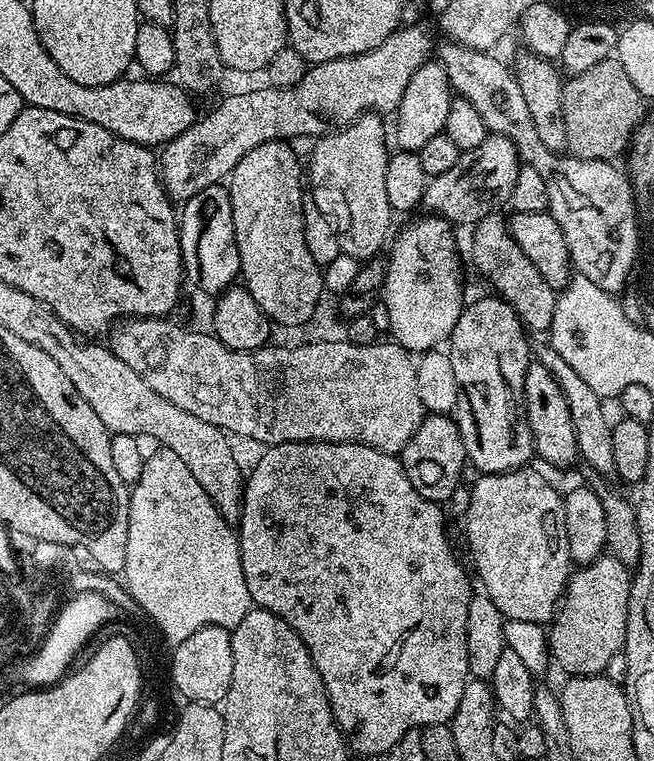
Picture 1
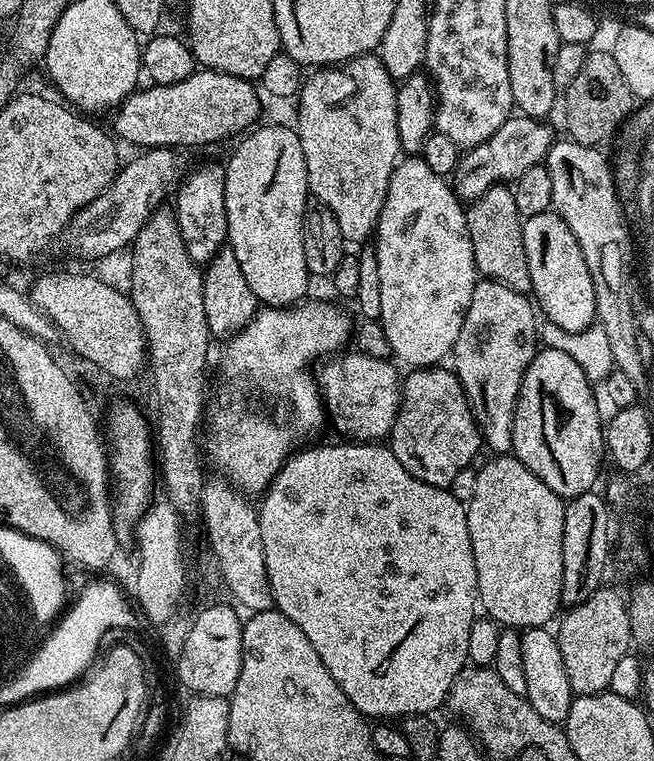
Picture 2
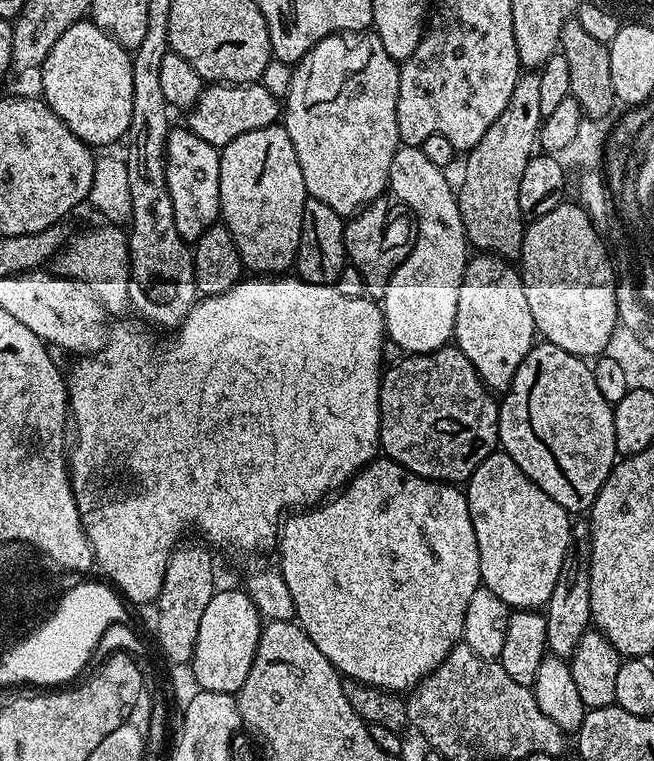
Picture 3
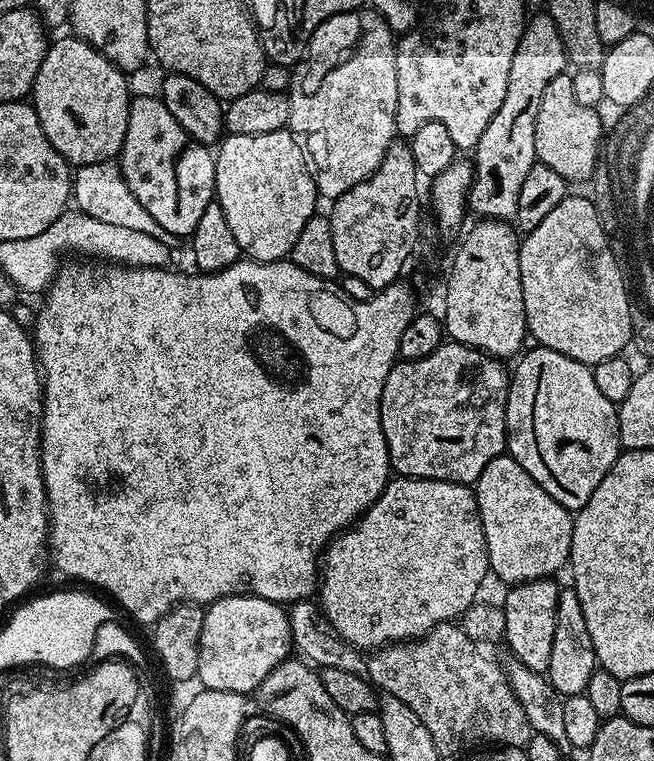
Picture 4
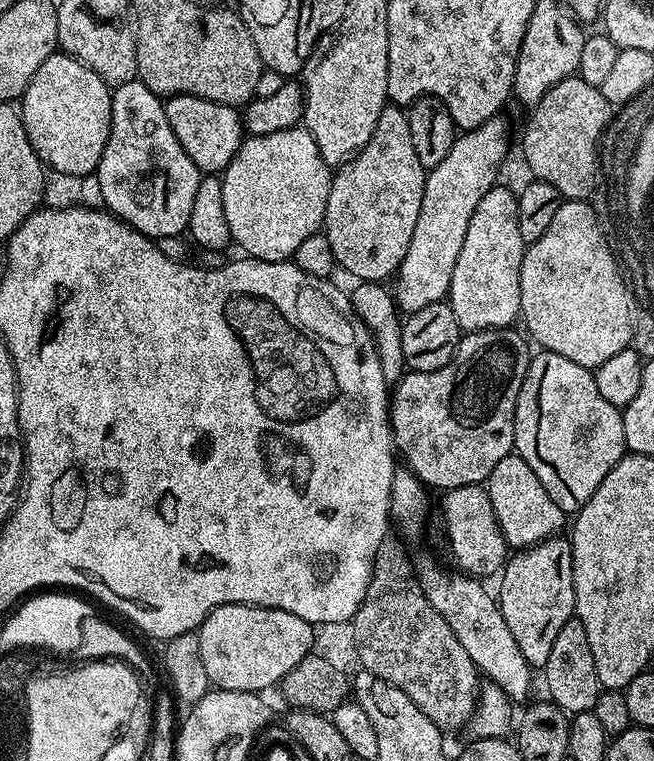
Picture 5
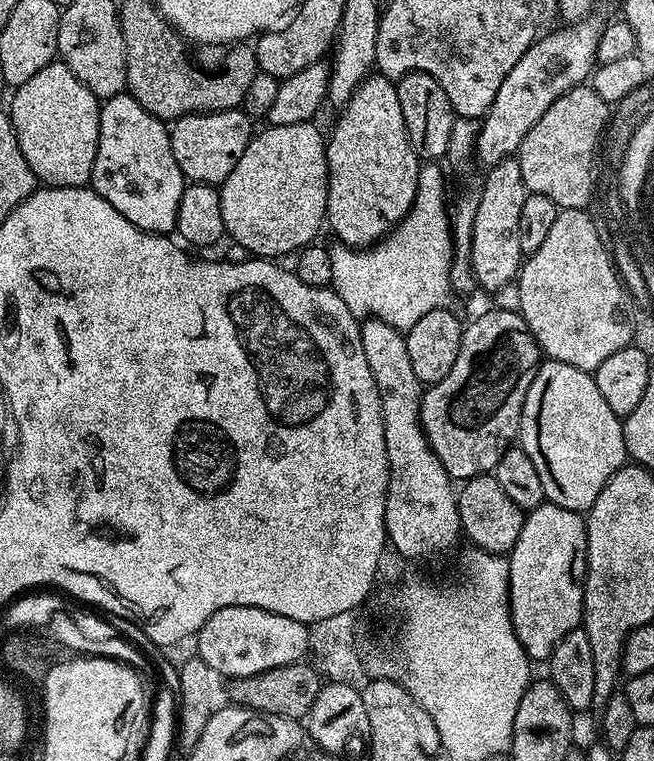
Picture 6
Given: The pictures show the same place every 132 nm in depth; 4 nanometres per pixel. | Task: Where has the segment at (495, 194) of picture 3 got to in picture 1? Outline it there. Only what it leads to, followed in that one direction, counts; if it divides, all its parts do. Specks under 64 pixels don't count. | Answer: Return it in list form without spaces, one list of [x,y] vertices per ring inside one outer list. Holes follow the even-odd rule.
[[[493,214],[479,220],[471,232],[472,260],[477,270],[492,283],[491,291],[519,314],[529,333],[547,333],[554,322],[557,289],[552,288],[550,282],[538,274],[534,262],[522,254],[522,246],[514,242],[512,233],[508,231],[508,220],[500,214]]]

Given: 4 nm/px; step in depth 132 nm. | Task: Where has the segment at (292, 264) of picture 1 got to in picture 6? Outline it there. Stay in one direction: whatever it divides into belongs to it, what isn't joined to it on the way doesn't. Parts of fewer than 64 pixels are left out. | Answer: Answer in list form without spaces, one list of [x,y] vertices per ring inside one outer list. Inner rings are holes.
[[[305,122],[303,124],[295,124],[294,126],[278,126],[273,124],[265,127],[265,132],[257,131],[253,135],[252,141],[246,146],[246,150],[242,150],[242,158],[238,158],[238,166],[234,166],[234,170],[230,170],[230,174],[225,178],[223,184],[219,185],[218,191],[220,201],[222,202],[222,222],[224,223],[224,231],[240,248],[245,248],[245,253],[251,254],[256,258],[280,258],[276,256],[284,256],[295,254],[301,248],[307,248],[309,244],[317,239],[316,236],[326,224],[328,214],[328,154],[326,151],[326,140],[320,132],[315,128],[315,123]]]

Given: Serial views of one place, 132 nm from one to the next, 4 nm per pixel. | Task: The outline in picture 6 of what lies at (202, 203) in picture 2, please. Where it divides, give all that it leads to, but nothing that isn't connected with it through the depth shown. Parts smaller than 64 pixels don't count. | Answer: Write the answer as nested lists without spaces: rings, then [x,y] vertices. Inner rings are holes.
[[[127,94],[103,101],[90,186],[99,196],[106,198],[126,222],[142,231],[175,233],[178,202],[182,202],[186,181],[182,170],[178,170],[178,162],[174,162],[169,125],[147,112]]]

